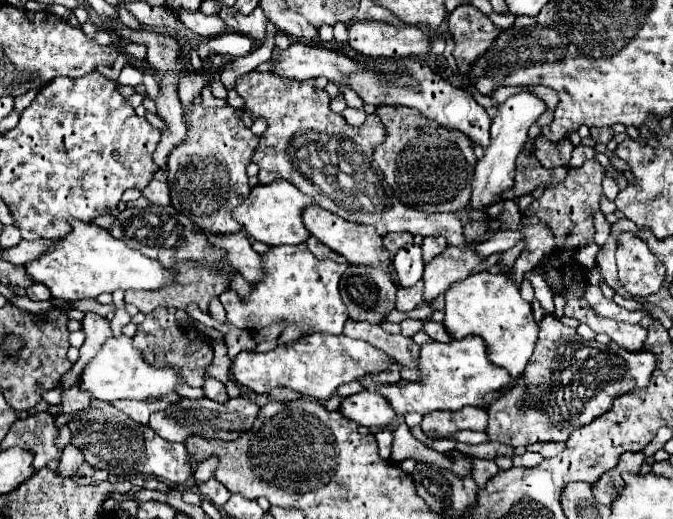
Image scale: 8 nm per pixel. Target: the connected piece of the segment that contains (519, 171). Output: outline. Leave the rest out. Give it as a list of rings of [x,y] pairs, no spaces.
[[[525,148],[516,160],[515,188],[507,190],[503,198],[519,198],[523,194],[531,194],[535,188],[547,188],[551,184],[563,182],[567,176],[567,168],[553,168],[547,170],[539,164],[531,148]]]

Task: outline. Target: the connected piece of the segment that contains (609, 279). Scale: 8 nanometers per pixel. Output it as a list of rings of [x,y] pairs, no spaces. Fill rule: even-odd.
[[[611,240],[609,244],[605,244],[603,250],[597,254],[597,266],[599,266],[599,270],[601,270],[603,278],[605,278],[605,282],[607,282],[617,294],[621,294],[623,298],[633,298],[633,296],[629,296],[629,294],[625,292],[625,288],[621,288],[621,284],[619,284],[617,266],[615,266],[615,248],[617,248],[615,240]]]

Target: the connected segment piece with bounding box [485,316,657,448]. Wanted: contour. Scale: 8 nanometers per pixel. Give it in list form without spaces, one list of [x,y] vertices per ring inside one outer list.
[[[545,316],[539,322],[539,340],[531,360],[527,362],[525,374],[503,398],[489,406],[489,426],[485,432],[489,440],[515,448],[529,446],[535,442],[565,442],[573,430],[605,414],[619,394],[625,394],[635,388],[645,388],[645,384],[649,384],[651,372],[655,370],[655,364],[655,354],[629,352],[617,344],[601,346],[597,342],[583,342],[573,328],[567,328],[561,336],[561,322],[553,316]]]

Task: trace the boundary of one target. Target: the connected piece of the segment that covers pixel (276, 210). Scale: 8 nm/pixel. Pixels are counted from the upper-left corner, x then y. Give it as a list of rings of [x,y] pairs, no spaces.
[[[275,180],[271,184],[259,184],[251,188],[249,196],[241,206],[233,210],[233,218],[241,224],[245,234],[253,240],[259,240],[267,246],[281,246],[281,244],[297,244],[309,238],[309,232],[305,230],[301,222],[301,210],[305,206],[311,206],[313,198],[299,192],[293,184],[285,180]]]

